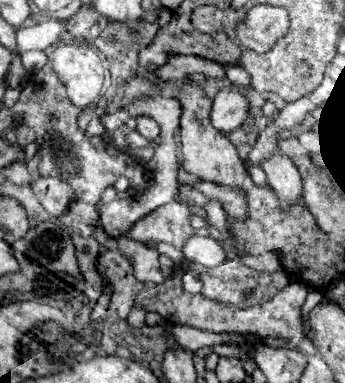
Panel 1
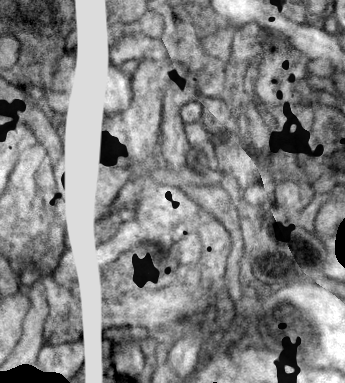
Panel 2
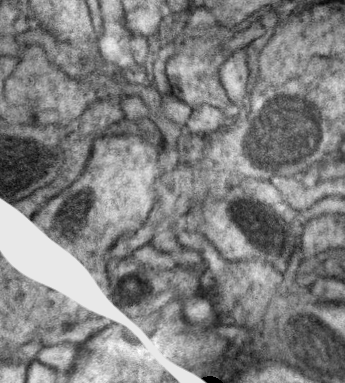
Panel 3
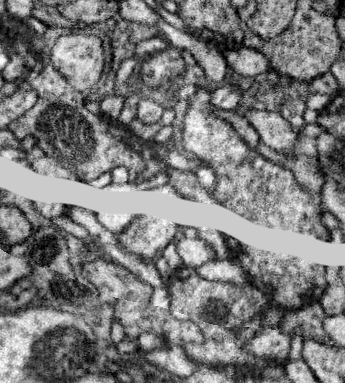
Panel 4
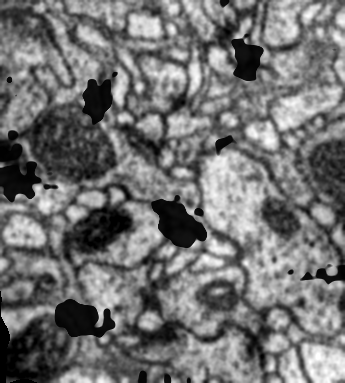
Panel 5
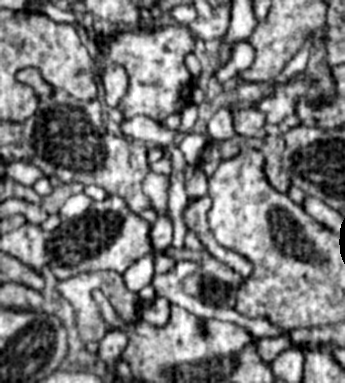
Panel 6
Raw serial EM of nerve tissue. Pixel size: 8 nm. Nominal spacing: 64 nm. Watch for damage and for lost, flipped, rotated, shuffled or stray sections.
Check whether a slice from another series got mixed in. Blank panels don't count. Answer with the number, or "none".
none

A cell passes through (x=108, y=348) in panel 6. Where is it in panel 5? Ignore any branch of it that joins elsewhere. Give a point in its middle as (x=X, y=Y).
(x=131, y=340)

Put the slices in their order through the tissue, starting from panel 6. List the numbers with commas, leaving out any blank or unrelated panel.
6, 3, 5, 4, 1, 2

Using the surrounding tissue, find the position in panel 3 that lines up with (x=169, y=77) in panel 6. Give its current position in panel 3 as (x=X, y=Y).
(x=183, y=70)

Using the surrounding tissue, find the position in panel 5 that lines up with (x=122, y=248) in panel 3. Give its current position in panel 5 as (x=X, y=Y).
(x=230, y=255)

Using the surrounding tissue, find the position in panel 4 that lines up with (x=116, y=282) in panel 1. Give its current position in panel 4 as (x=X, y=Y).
(x=116, y=285)

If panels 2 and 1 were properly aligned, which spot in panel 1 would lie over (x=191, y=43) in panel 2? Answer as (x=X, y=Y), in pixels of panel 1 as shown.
(x=162, y=38)

